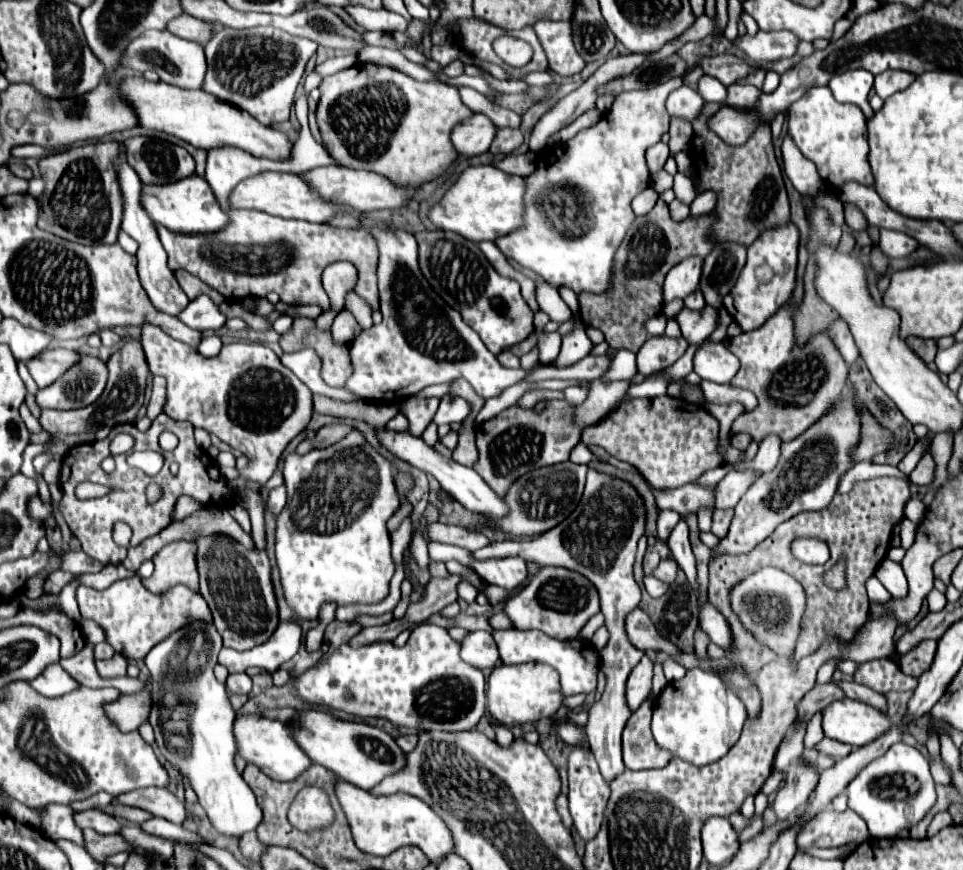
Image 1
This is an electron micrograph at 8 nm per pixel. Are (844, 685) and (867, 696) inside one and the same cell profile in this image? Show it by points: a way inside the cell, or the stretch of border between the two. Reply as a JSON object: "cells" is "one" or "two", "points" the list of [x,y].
{"cells":"one","points":[[858,689]]}

